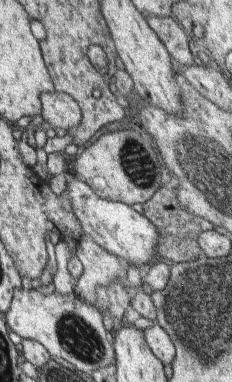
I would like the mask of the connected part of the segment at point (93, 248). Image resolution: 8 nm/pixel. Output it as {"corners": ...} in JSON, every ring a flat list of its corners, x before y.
{"corners":[[91,239,78,243,77,256,83,264,83,274,77,280,75,293,83,301,93,303,97,288,124,282,122,274,127,272,128,264]]}

